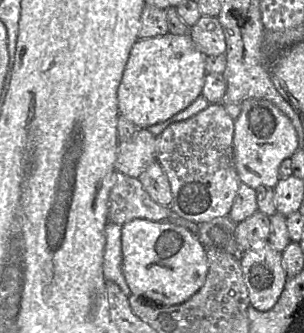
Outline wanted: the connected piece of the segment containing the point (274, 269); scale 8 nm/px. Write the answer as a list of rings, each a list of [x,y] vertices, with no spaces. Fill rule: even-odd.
[[[268,240],[258,241],[241,254],[241,269],[250,305],[258,311],[270,310],[278,301],[287,281],[282,253]]]

